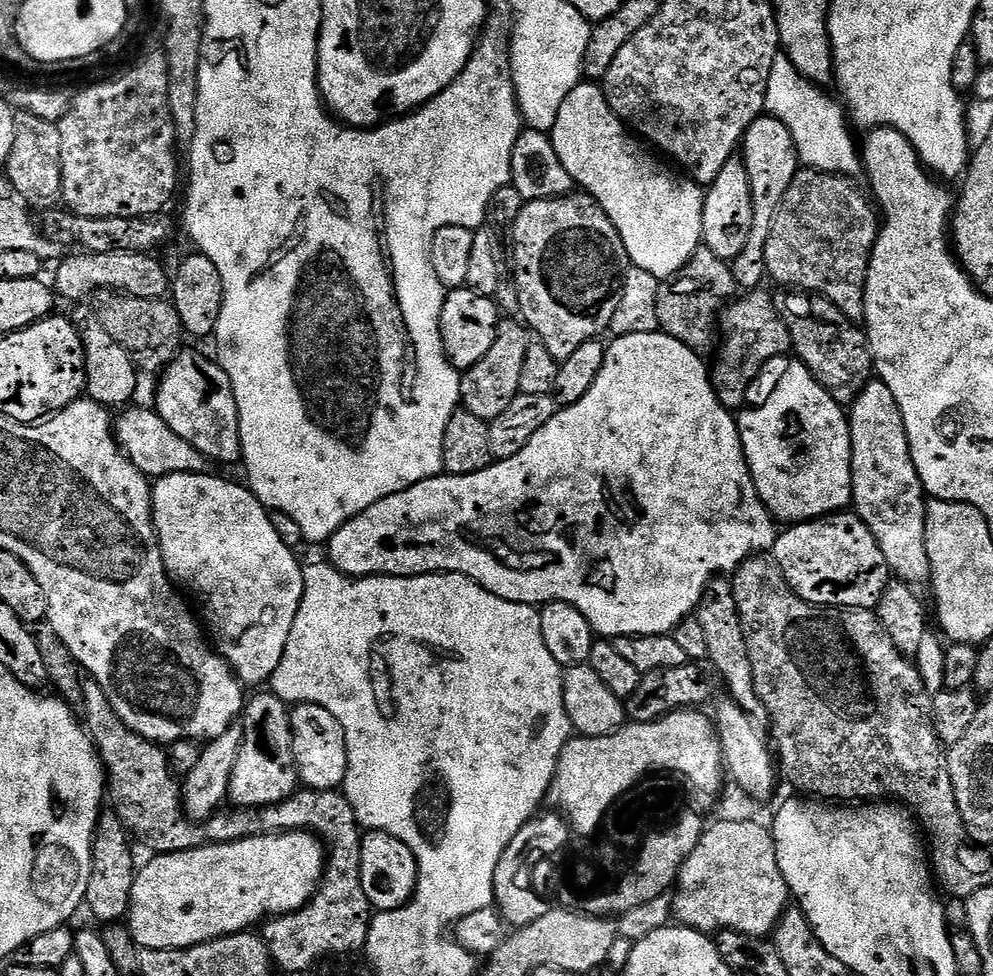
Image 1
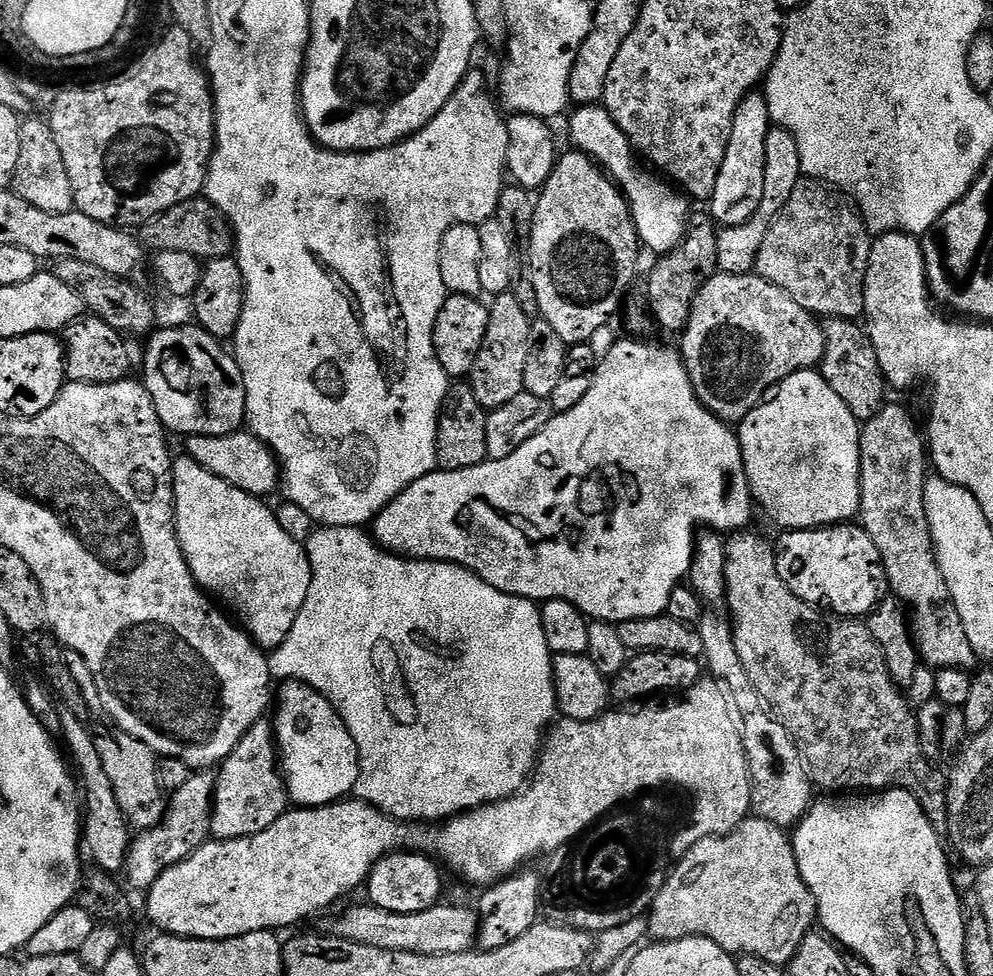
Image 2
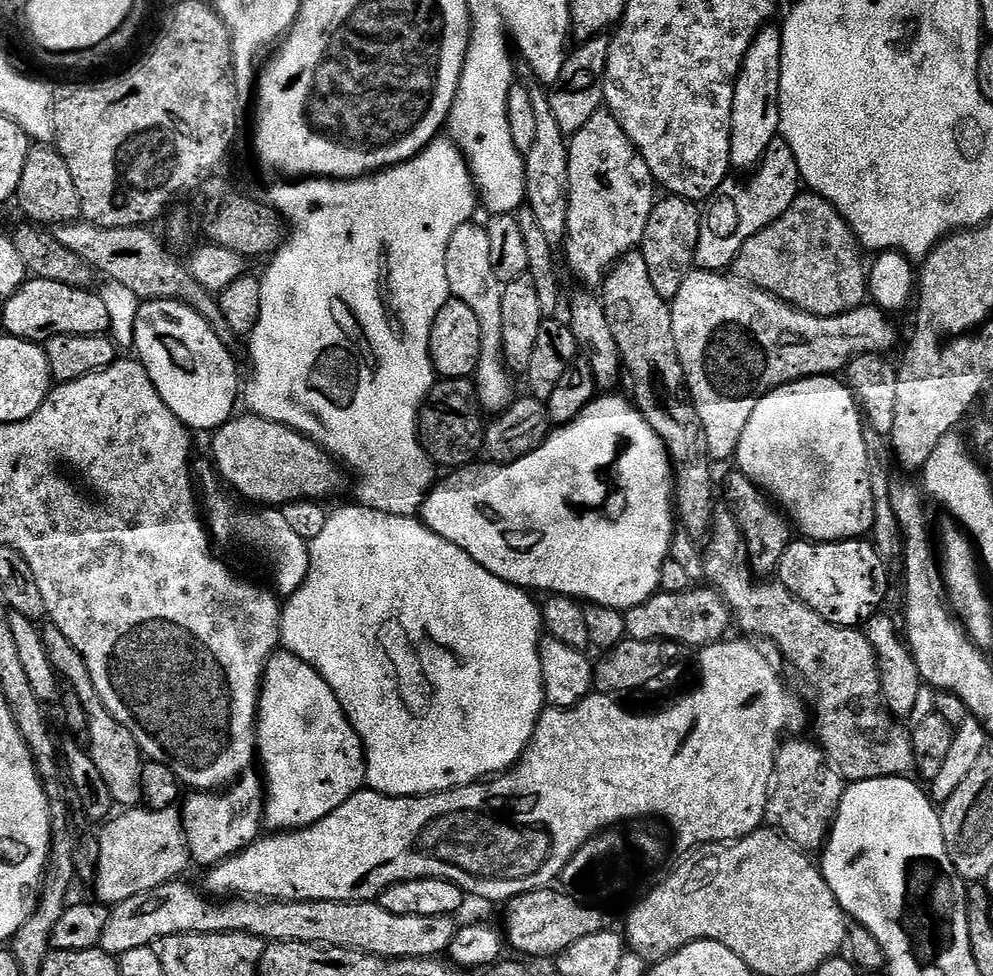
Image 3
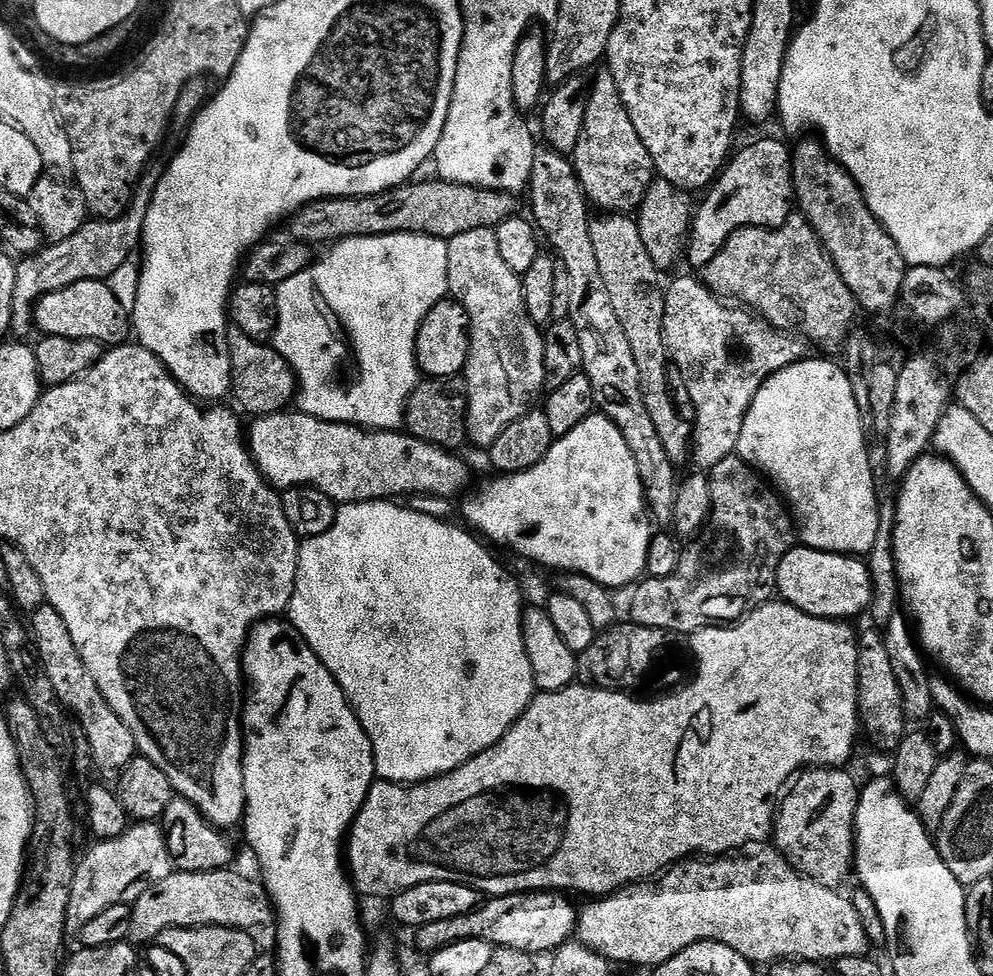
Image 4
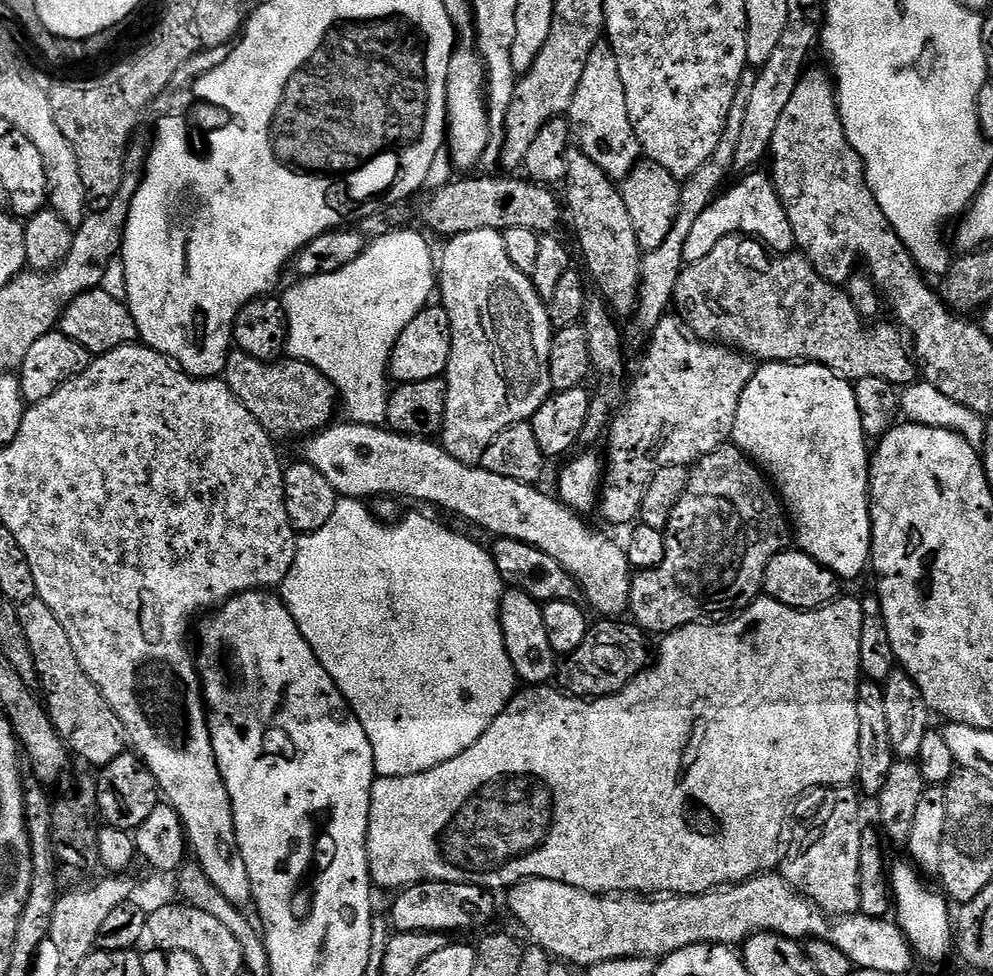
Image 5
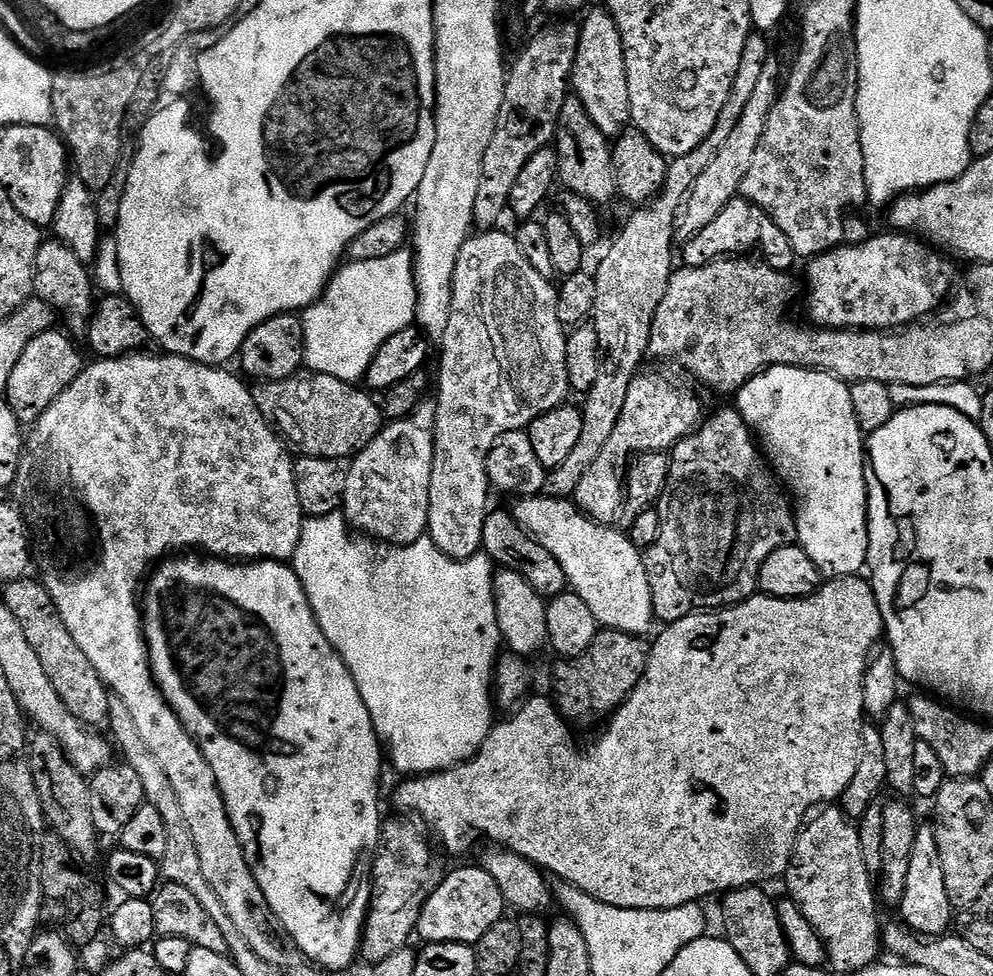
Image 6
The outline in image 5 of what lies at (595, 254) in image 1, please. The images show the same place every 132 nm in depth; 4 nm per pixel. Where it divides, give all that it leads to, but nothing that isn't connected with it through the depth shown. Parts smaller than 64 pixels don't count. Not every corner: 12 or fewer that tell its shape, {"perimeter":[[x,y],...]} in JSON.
{"perimeter":[[611,43],[590,50],[570,119],[623,182],[642,149]]}

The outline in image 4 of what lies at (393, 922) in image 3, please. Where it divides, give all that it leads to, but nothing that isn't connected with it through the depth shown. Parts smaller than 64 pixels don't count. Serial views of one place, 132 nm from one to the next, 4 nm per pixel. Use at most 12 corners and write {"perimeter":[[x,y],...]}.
{"perimeter":[[174,870],[132,904],[130,940],[273,923],[263,883]]}

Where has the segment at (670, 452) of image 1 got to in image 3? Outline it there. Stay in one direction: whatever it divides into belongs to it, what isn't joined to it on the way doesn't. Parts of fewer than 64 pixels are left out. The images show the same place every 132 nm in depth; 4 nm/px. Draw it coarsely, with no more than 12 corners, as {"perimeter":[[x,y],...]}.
{"perimeter":[[600,394],[419,519],[533,593],[655,596],[672,465]]}

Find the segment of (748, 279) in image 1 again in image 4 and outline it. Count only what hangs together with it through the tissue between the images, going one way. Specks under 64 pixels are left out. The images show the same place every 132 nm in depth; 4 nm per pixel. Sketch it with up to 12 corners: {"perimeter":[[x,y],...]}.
{"perimeter":[[756,140],[699,201],[686,264],[703,270],[743,228],[794,212],[792,153]]}

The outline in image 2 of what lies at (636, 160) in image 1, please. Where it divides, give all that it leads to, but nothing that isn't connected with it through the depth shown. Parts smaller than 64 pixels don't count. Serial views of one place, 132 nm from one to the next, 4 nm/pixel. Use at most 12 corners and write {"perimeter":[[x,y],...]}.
{"perimeter":[[580,106],[573,145],[624,193],[641,245],[671,252],[689,201],[637,159],[604,107]]}

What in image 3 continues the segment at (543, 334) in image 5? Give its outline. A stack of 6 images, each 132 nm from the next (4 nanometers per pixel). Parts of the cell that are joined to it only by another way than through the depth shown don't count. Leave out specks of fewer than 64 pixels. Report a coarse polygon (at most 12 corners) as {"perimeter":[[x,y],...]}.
{"perimeter":[[483,223],[458,226],[446,278],[482,326],[474,383],[499,414],[517,395],[502,346],[504,284]]}

